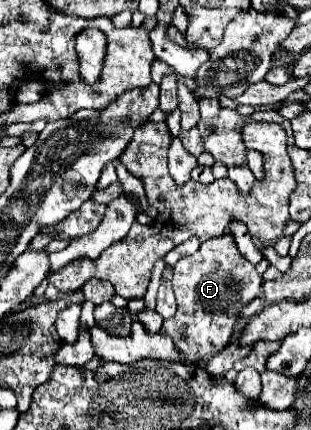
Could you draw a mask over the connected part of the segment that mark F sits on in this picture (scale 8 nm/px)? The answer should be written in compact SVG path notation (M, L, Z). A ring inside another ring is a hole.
M221 235L201 243L201 249L181 259L173 269L177 313L163 321L161 333L171 337L179 353L209 361L223 351L237 329L243 307L261 295L261 275L237 249L233 235Z

